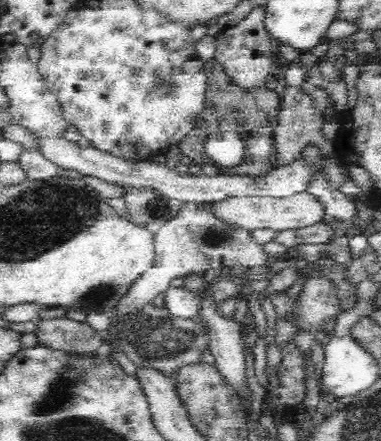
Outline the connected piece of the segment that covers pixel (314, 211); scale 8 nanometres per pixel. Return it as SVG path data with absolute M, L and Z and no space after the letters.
M308 191L299 192L284 198L272 198L263 196L239 196L228 198L214 203L218 217L226 219L229 223L242 227L249 233L260 229L274 230L276 233L288 230L300 230L314 226L314 224L324 223L326 218L325 206L321 199Z

